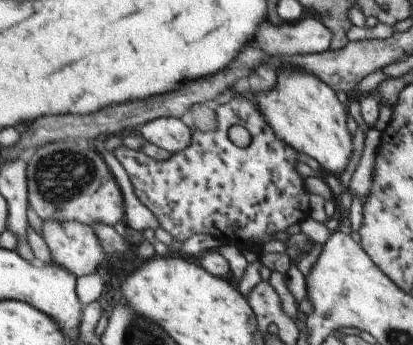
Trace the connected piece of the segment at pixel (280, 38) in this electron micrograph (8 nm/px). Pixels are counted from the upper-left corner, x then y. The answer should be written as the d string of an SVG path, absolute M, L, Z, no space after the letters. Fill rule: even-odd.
M305 17L299 25L267 25L257 41L273 55L318 54L331 50L333 32L320 19Z

